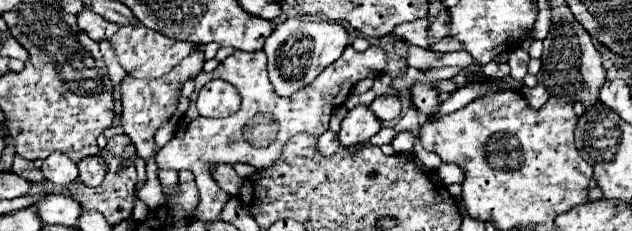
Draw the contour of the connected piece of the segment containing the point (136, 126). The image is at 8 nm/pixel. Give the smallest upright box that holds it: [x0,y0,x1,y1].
[120,45,204,159]

